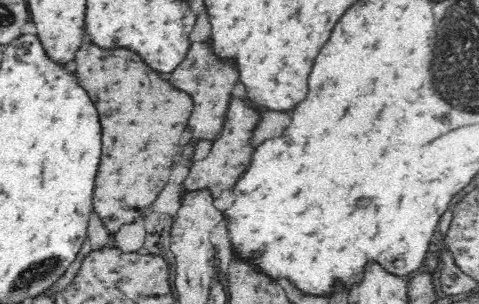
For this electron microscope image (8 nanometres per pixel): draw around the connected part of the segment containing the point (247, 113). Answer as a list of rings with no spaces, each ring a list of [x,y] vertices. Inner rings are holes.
[[[234,99],[229,104],[223,129],[220,136],[214,143],[210,153],[203,159],[190,163],[189,174],[182,185],[180,201],[192,192],[208,190],[212,199],[218,199],[223,191],[231,189],[235,181],[246,171],[246,167],[250,165],[252,152],[250,141],[259,120],[259,111],[252,108],[251,105],[244,100]]]

